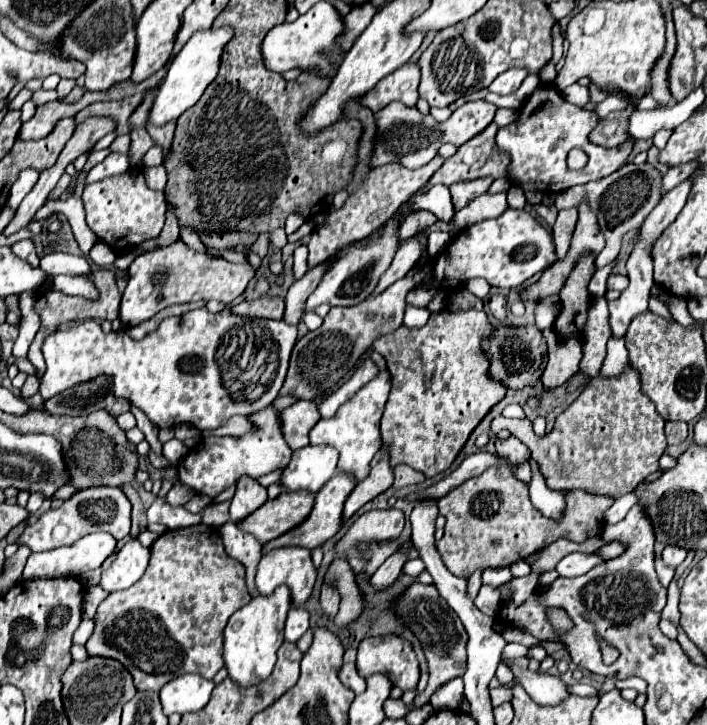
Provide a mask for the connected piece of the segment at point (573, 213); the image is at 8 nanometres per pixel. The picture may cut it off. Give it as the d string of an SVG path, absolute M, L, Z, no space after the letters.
M565 209L559 211L559 217L556 218L553 225L553 239L555 243L558 258L565 258L575 231L578 220L578 209Z

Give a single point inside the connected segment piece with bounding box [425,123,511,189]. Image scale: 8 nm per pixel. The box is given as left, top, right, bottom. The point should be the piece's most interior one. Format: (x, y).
(479, 157)

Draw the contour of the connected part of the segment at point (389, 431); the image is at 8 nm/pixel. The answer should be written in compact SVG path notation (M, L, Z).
M441 311L431 313L427 325L411 329L401 325L397 331L375 339L375 351L387 361L387 369L393 377L393 387L385 413L381 419L381 439L389 445L391 467L407 463L413 469L435 477L449 469L463 445L467 443L473 429L481 419L505 397L507 389L487 375L487 357L481 353L481 339L491 333L491 323L484 311Z

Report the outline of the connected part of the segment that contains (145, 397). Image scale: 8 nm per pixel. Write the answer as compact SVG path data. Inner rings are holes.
M193 309L179 317L165 317L161 325L147 333L143 339L131 339L127 333L103 333L101 325L93 319L79 323L69 329L57 329L47 335L43 343L43 357L47 371L41 379L39 393L43 399L51 399L63 389L75 387L83 381L95 377L113 377L115 397L127 399L131 405L139 407L155 427L177 427L181 423L191 423L197 429L217 429L227 423L233 415L251 415L277 399L279 389L285 381L289 357L297 341L297 327L285 321L273 319L251 319L235 313L209 313L203 309Z

